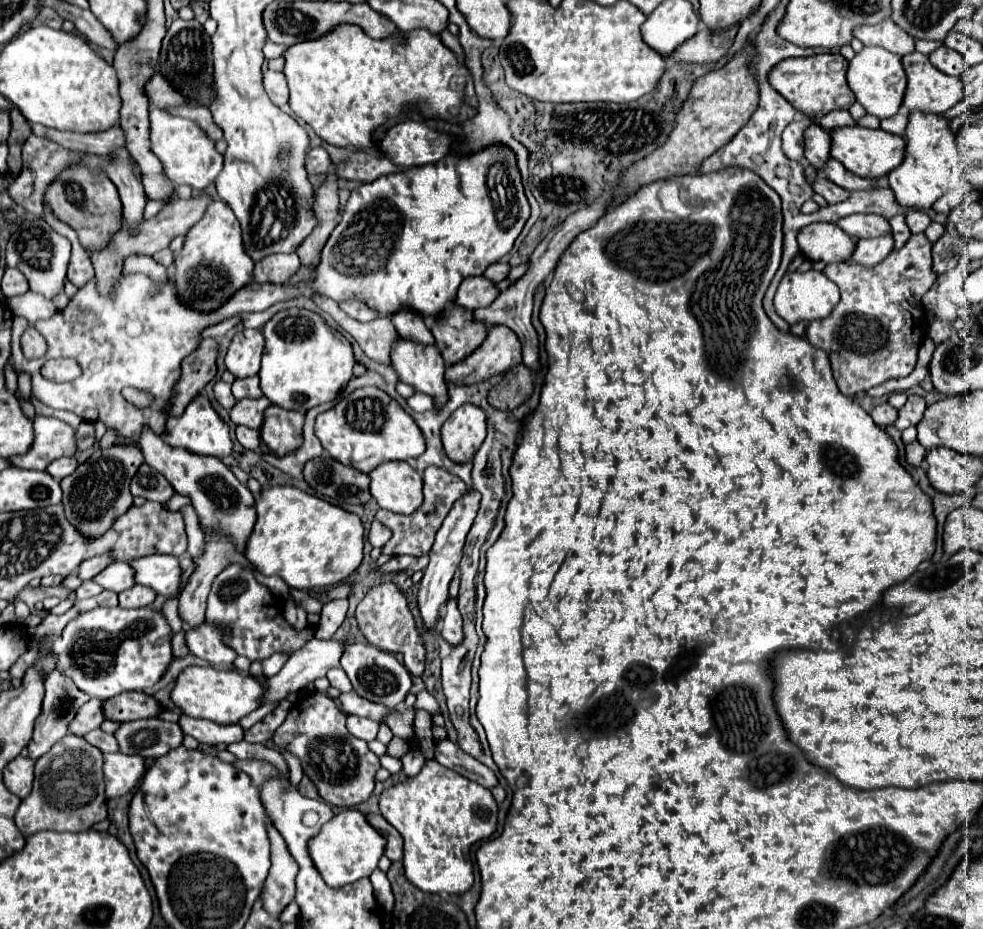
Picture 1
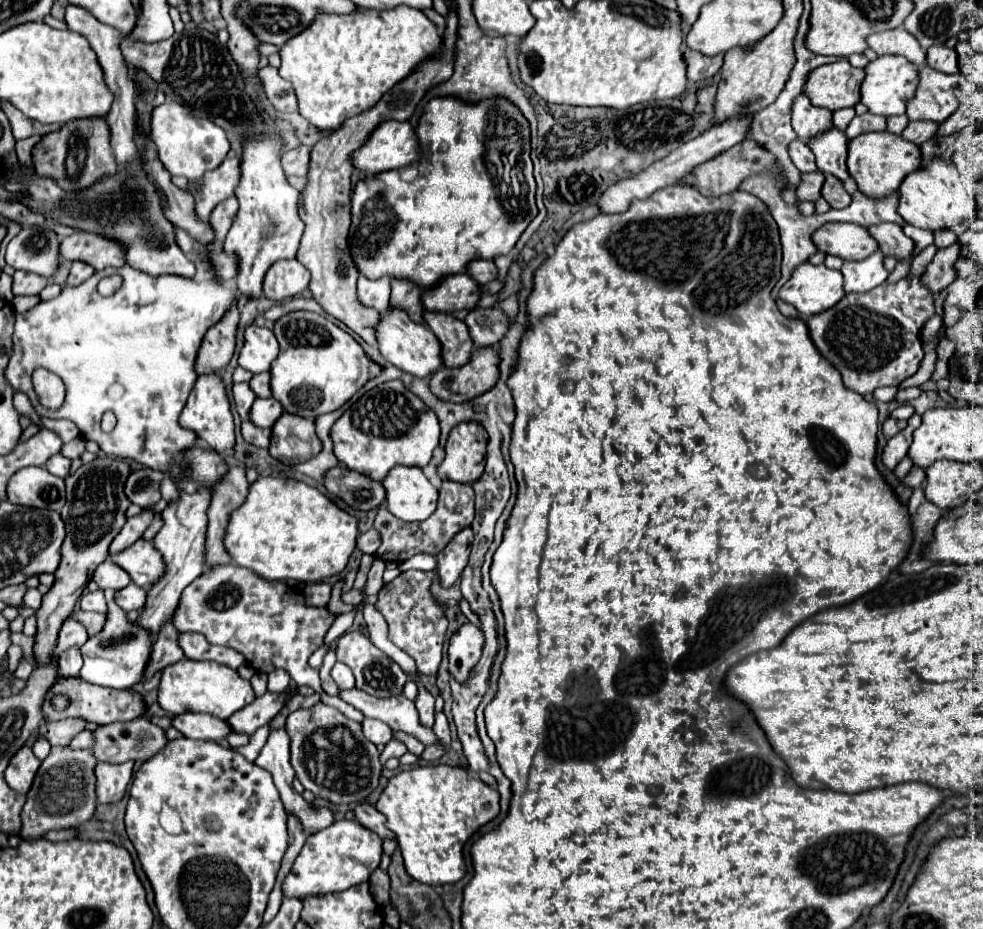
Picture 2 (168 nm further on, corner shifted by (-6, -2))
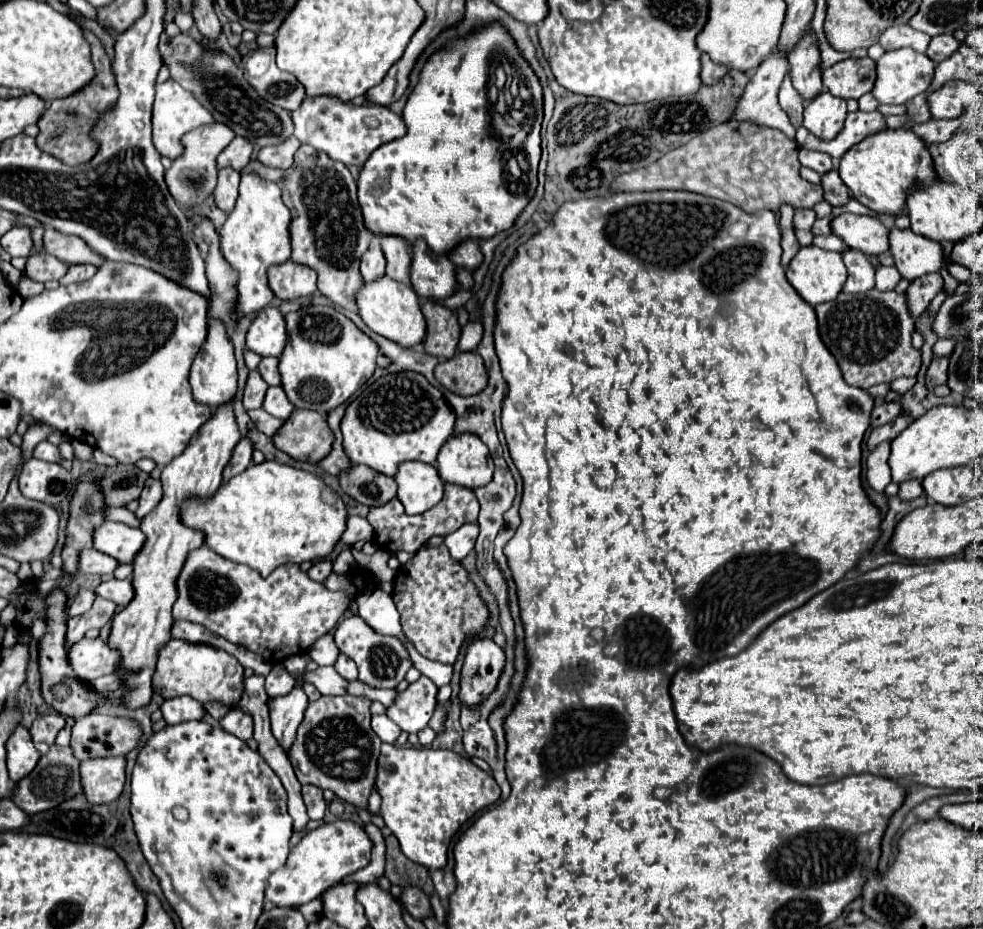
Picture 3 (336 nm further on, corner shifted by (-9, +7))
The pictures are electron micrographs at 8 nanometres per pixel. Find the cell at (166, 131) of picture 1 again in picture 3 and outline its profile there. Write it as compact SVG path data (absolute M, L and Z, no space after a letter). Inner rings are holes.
M168 79L164 83L156 83L156 99L154 99L154 115L152 115L152 141L162 155L176 159L182 153L180 137L184 133L188 133L190 129L200 127L204 123L212 123L212 121L214 119L196 101L196 97L190 91L182 89L174 79Z

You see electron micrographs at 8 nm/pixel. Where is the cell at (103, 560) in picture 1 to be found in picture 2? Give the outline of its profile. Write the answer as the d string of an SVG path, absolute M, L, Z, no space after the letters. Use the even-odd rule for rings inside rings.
M143 510L141 516L129 518L129 520L125 522L125 526L121 528L121 532L115 536L115 540L111 542L109 552L111 552L111 554L117 554L119 550L125 550L125 546L135 544L135 542L143 536L143 532L145 532L147 526L151 524L151 520L153 520L153 512L147 512L147 510Z

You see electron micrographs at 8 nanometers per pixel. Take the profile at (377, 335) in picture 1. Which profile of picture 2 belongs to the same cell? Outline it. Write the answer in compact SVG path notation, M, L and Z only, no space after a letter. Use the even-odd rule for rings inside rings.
M449 8L447 18L447 30L445 30L445 42L443 42L443 54L435 60L423 62L409 78L395 84L391 92L387 92L377 106L371 110L349 118L337 132L331 132L329 136L321 138L311 148L311 164L309 164L309 184L303 190L301 196L301 208L303 208L303 222L305 232L301 238L301 246L297 250L297 260L311 272L309 290L313 298L319 302L319 306L331 314L333 318L341 320L347 328L351 328L355 334L359 334L369 346L375 346L375 322L379 322L381 314L377 310L365 308L357 302L355 284L357 284L357 268L351 262L349 256L349 244L347 244L347 232L351 224L351 172L355 166L351 164L351 152L359 150L369 134L373 130L391 118L405 118L409 120L417 108L417 104L423 100L423 96L437 84L445 82L453 72L453 46L455 46L455 32L457 32L457 16Z

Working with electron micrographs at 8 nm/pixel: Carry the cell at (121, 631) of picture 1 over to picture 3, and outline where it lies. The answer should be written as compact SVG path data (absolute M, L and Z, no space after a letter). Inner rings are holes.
M82 639L68 647L66 655L68 665L82 683L118 671L118 651L110 649L100 639Z

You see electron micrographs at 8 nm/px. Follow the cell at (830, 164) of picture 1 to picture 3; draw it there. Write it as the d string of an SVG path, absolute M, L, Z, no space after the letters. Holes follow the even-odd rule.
M830 91L820 93L804 105L804 127L820 139L834 139L846 119L846 101L834 97Z

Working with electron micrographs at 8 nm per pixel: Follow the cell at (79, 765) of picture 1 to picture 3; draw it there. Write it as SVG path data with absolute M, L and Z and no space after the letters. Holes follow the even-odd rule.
M52 745L50 751L40 757L38 765L34 767L34 771L30 775L26 775L22 781L16 783L16 789L12 793L12 801L28 815L34 813L42 813L44 809L52 809L58 807L62 801L82 793L80 787L80 773L78 773L78 759L72 755L70 747L58 747Z

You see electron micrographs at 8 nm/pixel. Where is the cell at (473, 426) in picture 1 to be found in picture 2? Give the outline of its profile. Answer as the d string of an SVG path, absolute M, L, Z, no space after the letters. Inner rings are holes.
M479 422L457 424L447 438L445 458L437 472L443 480L453 480L461 484L475 482L483 472L483 462L487 454L487 432Z

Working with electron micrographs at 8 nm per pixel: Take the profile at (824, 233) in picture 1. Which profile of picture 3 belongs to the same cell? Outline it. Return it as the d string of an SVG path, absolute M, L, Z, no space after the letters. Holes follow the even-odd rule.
M844 213L834 217L832 233L838 235L850 249L858 249L866 255L880 255L890 249L890 229L878 217Z

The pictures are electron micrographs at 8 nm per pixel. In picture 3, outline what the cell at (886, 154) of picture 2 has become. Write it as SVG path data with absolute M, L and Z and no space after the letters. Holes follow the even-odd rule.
M886 129L866 137L840 159L838 173L856 201L890 217L900 217L904 213L906 199L914 189L928 187L936 181L932 157L924 141L918 141L910 129Z

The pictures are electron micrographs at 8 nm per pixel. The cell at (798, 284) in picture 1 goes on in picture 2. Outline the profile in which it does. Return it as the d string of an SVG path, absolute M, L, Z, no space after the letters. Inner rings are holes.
M801 264L791 280L779 290L779 298L795 306L801 314L815 316L833 308L845 296L843 276L839 270L829 270L825 264Z

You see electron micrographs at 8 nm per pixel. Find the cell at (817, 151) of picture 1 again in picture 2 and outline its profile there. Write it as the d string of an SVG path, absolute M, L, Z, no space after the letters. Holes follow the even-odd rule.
M799 94L793 102L793 130L801 140L811 140L833 128L833 114L827 108L811 106L805 94Z

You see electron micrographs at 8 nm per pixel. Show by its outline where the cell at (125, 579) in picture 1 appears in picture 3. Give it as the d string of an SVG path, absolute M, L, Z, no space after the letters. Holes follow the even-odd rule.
M82 549L78 555L78 573L86 575L104 575L112 573L116 569L118 561L110 555L98 553L96 549Z

